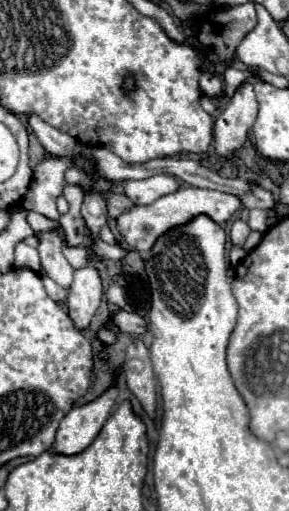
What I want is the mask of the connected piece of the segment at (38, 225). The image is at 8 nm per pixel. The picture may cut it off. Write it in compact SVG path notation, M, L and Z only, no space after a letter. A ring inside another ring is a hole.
M27 212L27 222L31 224L31 228L35 232L45 232L45 230L51 230L53 226L57 226L57 222L51 222L49 218L37 214L37 212Z

